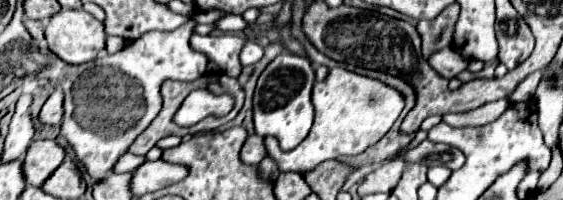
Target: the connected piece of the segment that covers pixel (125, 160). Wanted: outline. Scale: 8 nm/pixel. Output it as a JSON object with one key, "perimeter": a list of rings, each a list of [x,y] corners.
{"perimeter":[[[126,154],[126,156],[122,156],[122,158],[118,160],[118,164],[116,164],[114,172],[128,172],[128,170],[138,168],[138,166],[140,166],[140,164],[144,164],[144,162],[146,162],[146,156],[134,156],[134,154]]]}

